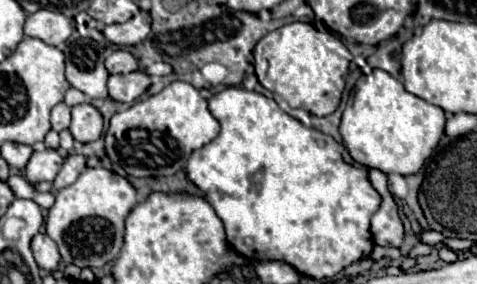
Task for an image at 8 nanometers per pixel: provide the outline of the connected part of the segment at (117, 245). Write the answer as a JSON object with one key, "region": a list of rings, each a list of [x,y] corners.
{"region":[[[84,168],[74,184],[58,190],[56,204],[50,208],[46,218],[46,234],[58,244],[60,256],[66,264],[74,264],[80,268],[102,268],[104,264],[118,258],[124,246],[124,218],[130,214],[136,202],[136,190],[120,174],[106,168]]]}

